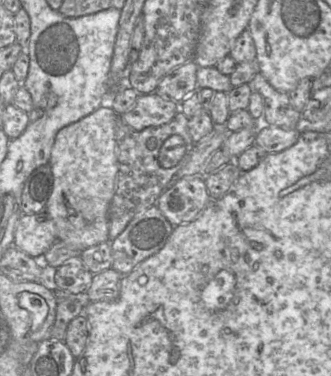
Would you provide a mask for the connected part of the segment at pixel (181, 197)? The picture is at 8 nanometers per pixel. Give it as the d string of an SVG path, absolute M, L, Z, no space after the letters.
M194 176L178 179L158 198L156 206L173 225L193 221L210 201L205 177Z

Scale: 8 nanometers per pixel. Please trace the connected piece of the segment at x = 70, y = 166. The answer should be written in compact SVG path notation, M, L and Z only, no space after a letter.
M109 103L60 129L49 164L53 189L45 211L56 227L57 239L79 251L109 240L109 207L118 174L115 124L118 114Z

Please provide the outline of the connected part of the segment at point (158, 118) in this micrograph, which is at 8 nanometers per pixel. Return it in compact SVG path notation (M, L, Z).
M153 92L139 94L135 107L120 116L124 123L136 131L141 131L169 123L178 111L179 103Z

